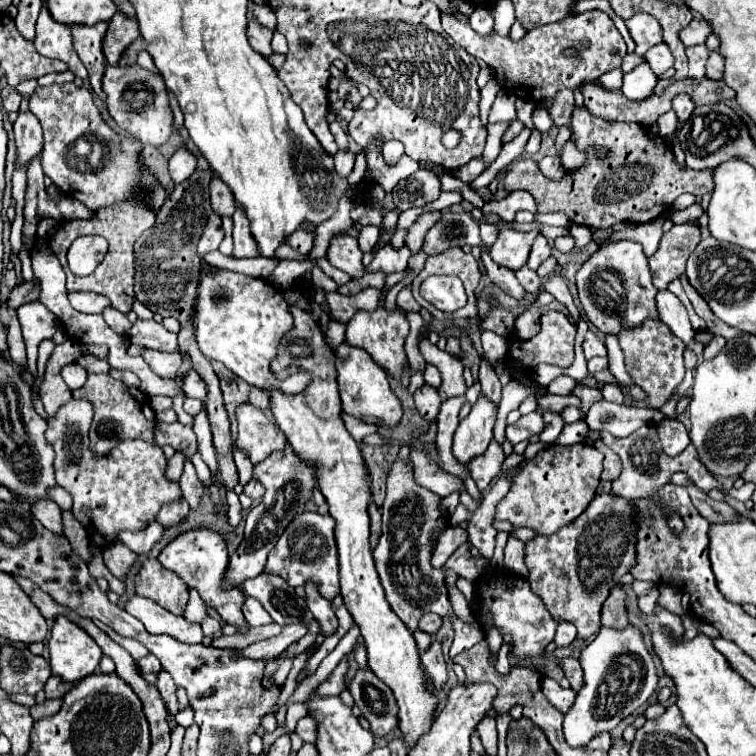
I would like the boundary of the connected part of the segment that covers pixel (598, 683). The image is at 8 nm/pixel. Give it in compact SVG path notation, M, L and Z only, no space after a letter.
M631 623L623 631L601 627L597 637L581 651L579 661L585 671L585 685L577 693L575 705L563 721L565 741L571 747L581 747L589 743L593 735L615 729L623 717L635 713L643 703L647 703L659 681L653 653L647 649L643 633Z

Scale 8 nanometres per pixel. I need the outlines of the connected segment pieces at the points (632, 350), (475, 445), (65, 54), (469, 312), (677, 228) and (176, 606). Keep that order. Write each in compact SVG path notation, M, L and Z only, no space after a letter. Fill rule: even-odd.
M645 321L641 327L621 331L619 345L625 355L627 373L631 375L633 383L645 391L645 401L651 409L661 409L683 383L685 367L683 367L683 351L685 343L677 339L663 321Z
M481 395L471 407L471 413L459 423L453 437L453 455L459 463L467 463L473 457L485 453L493 439L493 427L497 421L497 407Z
M45 5L39 13L35 27L35 49L49 59L59 59L67 63L69 71L73 71L75 77L87 79L87 69L79 61L71 45L71 29L65 27L65 23L61 25L55 19L51 19L49 11L45 11Z
M455 247L453 251L445 251L441 255L433 255L425 261L425 267L423 271L413 279L413 297L415 301L429 309L431 315L435 319L447 319L447 321L455 321L455 319L473 319L477 317L477 301L475 301L475 287L479 285L479 279L481 279L481 271L479 271L479 265L475 261L475 257L471 253L465 253L463 249ZM429 275L457 275L463 285L465 285L465 291L467 291L467 305L461 307L459 311L453 311L453 313L447 313L447 311L439 311L435 305L427 303L423 297L419 297L419 285L425 277Z
M697 223L673 225L661 239L657 253L649 259L653 285L667 289L667 285L685 271L685 261L701 241L701 229Z
M147 559L137 573L137 593L147 597L175 615L183 615L189 601L187 585L173 573L161 567L157 559Z

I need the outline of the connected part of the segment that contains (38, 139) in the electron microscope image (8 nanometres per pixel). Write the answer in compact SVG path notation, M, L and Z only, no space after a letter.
M19 111L17 121L13 123L15 129L15 143L17 143L17 161L27 165L31 157L41 153L43 149L43 133L39 119L31 111Z

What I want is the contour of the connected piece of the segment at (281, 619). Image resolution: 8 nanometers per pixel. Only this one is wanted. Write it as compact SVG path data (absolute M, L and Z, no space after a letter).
M257 575L253 579L247 579L243 583L243 591L251 597L255 597L263 609L271 615L271 619L279 625L291 625L291 623L309 623L313 619L311 611L305 605L305 599L301 599L285 579L277 575Z

